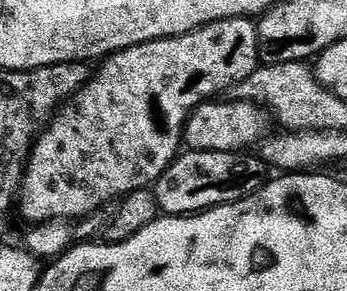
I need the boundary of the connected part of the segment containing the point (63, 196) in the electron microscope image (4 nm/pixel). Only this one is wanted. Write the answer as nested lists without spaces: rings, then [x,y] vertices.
[[[235,16],[229,20],[215,20],[212,24],[206,24],[202,28],[195,28],[193,32],[187,32],[181,36],[171,36],[161,40],[151,40],[138,46],[130,46],[121,52],[114,52],[110,56],[103,57],[99,61],[100,69],[93,71],[84,83],[84,87],[77,90],[72,97],[63,101],[56,110],[56,115],[49,119],[46,127],[36,137],[32,150],[28,154],[28,162],[24,165],[24,179],[20,181],[18,193],[18,209],[24,220],[29,220],[29,225],[51,224],[53,222],[73,222],[79,216],[88,216],[91,212],[99,210],[103,204],[119,201],[129,196],[140,188],[151,189],[159,180],[161,174],[175,162],[176,157],[181,155],[182,141],[186,136],[186,125],[189,116],[200,107],[201,104],[211,101],[219,92],[248,80],[256,72],[256,67],[262,64],[262,45],[258,35],[258,28],[251,19]]]

